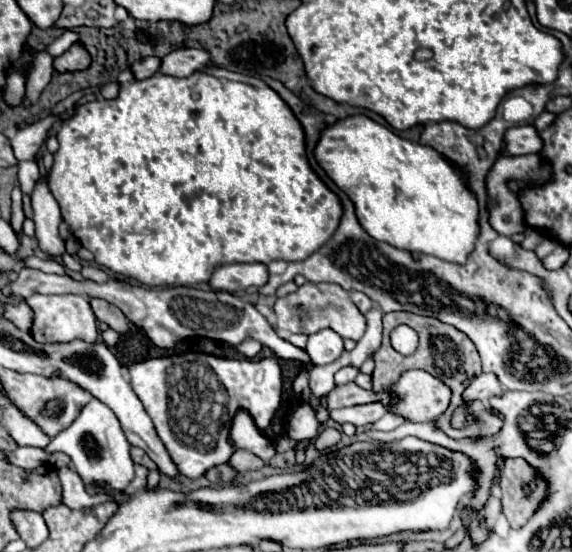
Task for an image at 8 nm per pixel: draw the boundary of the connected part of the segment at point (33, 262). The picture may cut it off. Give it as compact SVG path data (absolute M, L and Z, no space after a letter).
M29 257L25 259L25 265L27 267L33 267L33 269L39 269L39 271L45 271L45 273L55 273L55 275L65 275L65 267L53 259L37 259L37 257Z

